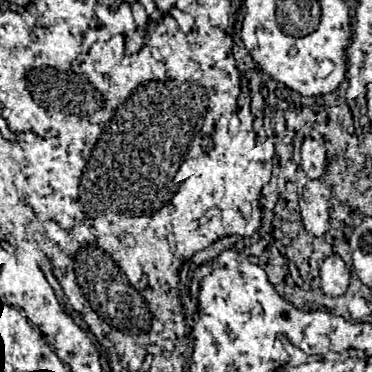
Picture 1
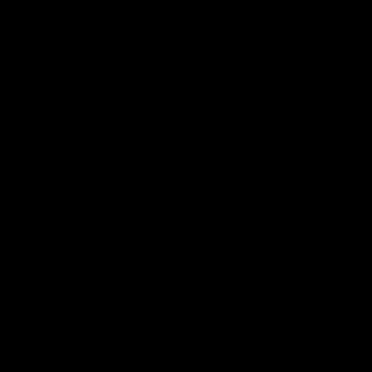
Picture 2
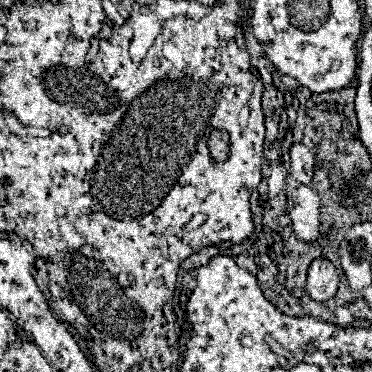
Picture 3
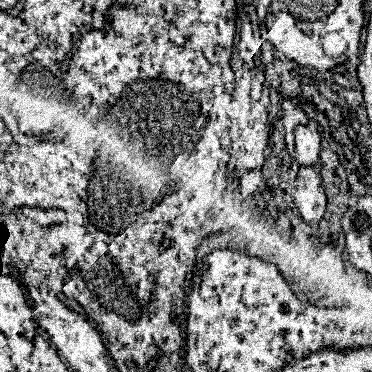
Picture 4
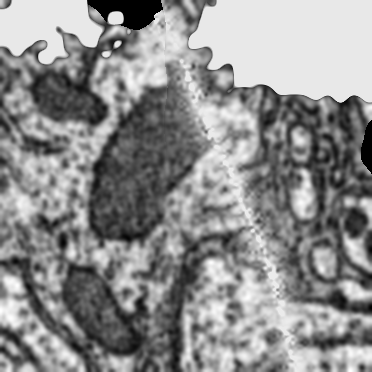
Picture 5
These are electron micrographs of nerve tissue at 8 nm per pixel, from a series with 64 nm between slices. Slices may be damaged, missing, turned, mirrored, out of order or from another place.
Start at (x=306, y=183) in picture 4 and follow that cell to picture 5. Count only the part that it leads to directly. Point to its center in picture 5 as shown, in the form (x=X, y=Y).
(x=304, y=196)

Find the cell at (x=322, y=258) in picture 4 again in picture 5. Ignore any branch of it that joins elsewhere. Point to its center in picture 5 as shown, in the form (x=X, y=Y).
(x=325, y=260)

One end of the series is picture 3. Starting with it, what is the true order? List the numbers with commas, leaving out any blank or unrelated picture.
3, 1, 5, 4

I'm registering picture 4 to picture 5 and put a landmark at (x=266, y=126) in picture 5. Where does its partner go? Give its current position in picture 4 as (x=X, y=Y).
(x=271, y=129)

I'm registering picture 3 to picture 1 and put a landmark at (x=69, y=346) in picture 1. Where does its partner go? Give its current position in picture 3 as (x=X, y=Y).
(x=58, y=351)

